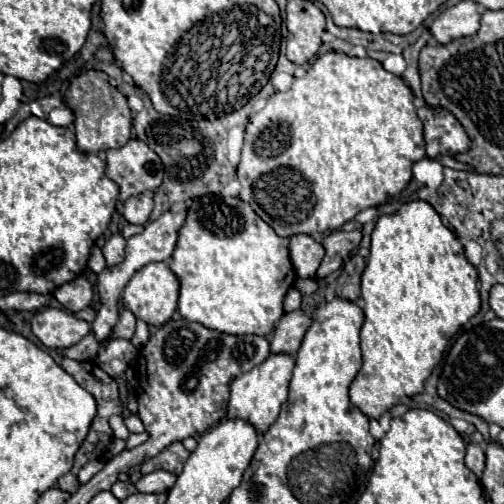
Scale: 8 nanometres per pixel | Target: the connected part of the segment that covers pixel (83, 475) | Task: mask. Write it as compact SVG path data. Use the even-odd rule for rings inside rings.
M90 461L90 463L86 463L86 465L80 469L80 473L78 473L78 481L80 481L80 485L88 483L88 481L90 481L102 467L104 467L102 461Z

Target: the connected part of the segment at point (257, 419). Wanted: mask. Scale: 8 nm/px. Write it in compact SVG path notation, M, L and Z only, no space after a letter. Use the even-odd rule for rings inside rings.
M270 355L264 363L252 367L248 373L236 377L230 383L230 399L228 399L228 419L244 419L248 421L258 435L268 431L268 427L276 421L280 413L280 403L288 397L288 379L292 377L294 357L290 355Z

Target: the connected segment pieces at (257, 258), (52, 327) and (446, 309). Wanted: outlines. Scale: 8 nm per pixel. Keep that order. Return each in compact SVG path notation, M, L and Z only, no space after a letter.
M206 193L188 201L186 213L168 263L180 281L180 315L228 335L268 335L282 317L284 295L296 279L288 255L288 237L276 235L238 197Z
M48 307L32 317L32 333L48 349L64 349L76 345L84 335L88 335L90 325L64 309Z
M410 201L406 205L402 205L396 213L390 213L390 215L382 215L378 221L376 221L376 227L372 231L372 245L370 245L370 257L366 261L366 269L361 276L361 300L357 301L357 304L362 308L364 312L364 325L360 329L360 343L362 343L362 367L358 371L358 375L354 377L352 385L350 385L350 401L362 411L366 413L368 417L372 419L380 419L382 413L390 411L392 405L398 403L400 397L404 395L418 395L422 389L424 389L424 381L428 379L428 375L432 373L432 369L442 362L443 356L446 351L446 345L448 345L448 339L452 339L454 335L459 333L463 326L468 323L470 317L474 317L478 311L480 311L480 293L478 293L478 287L476 287L476 281L478 281L478 271L472 263L468 263L466 255L464 255L464 249L462 249L462 243L460 239L456 237L456 233L446 227L442 223L442 217L436 213L436 209L426 203L426 201Z

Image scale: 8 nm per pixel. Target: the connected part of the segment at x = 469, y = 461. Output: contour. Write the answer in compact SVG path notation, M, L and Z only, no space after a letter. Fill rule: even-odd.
M468 443L464 463L476 477L482 477L482 471L484 471L484 445Z

